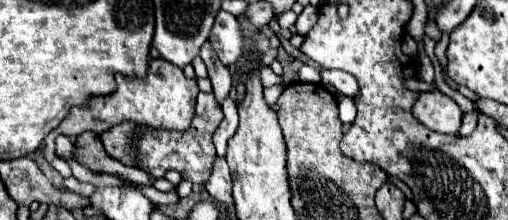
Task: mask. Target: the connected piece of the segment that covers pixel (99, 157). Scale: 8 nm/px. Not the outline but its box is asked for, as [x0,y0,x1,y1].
[73,131,153,185]

